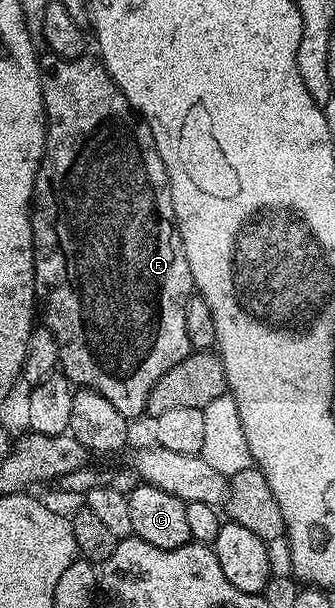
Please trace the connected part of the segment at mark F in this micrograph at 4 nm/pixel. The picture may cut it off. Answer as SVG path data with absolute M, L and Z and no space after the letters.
M46 53L38 60L42 108L46 111L46 151L42 155L42 164L38 167L38 176L34 182L30 212L30 228L34 234L34 298L41 322L52 333L52 337L56 337L61 374L79 388L100 393L100 397L108 397L108 402L115 407L116 413L123 415L127 421L134 421L137 415L146 415L148 397L156 381L160 381L160 377L164 377L164 373L168 373L172 365L184 361L191 354L188 329L184 329L184 309L194 291L194 282L188 261L182 252L178 224L174 222L170 179L166 175L164 161L160 161L152 129L131 107L128 97L124 97L101 62L97 58L90 58L62 59L58 55Z

